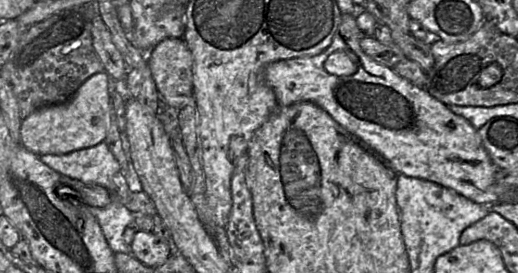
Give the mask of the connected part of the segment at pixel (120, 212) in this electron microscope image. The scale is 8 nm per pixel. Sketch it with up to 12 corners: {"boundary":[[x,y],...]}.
{"boundary":[[118,200],[89,206],[112,251],[131,254],[123,233],[136,216]]}

